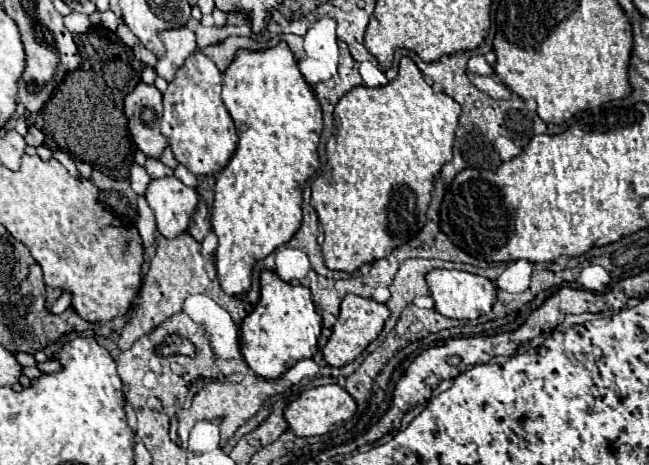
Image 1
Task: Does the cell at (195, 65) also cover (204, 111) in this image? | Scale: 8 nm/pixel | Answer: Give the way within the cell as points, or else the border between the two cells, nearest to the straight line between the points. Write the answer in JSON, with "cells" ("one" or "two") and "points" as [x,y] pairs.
{"cells":"one","points":[[194,89]]}

